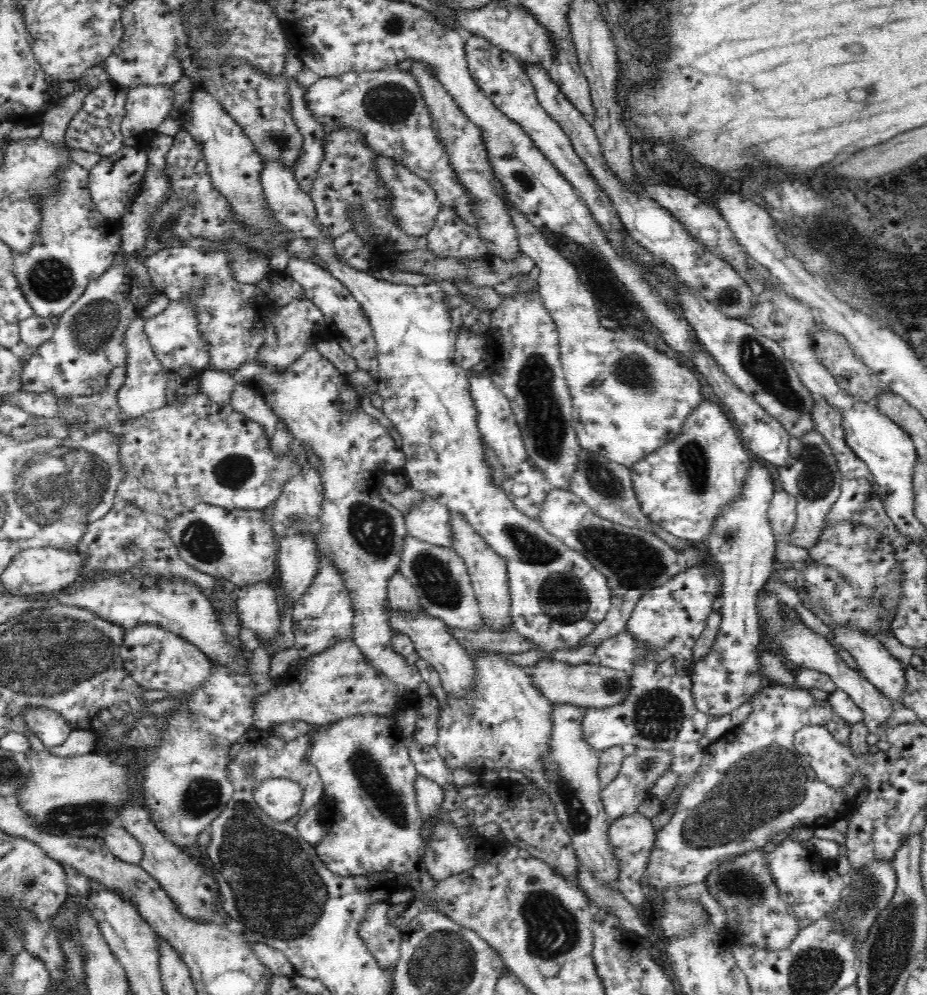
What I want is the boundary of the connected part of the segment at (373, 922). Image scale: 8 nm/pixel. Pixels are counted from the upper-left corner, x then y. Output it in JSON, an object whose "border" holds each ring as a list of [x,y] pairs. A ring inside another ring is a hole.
{"border":[[[376,902],[369,906],[366,918],[358,928],[358,935],[383,969],[394,967],[399,962],[403,936],[402,930],[396,925],[390,925],[388,908],[388,902]]]}

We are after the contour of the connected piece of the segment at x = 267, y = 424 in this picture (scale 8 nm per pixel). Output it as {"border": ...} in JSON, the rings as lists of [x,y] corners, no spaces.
{"border":[[[237,382],[230,395],[229,403],[233,409],[243,413],[246,418],[250,418],[264,426],[268,439],[273,437],[279,418],[267,406],[263,397],[257,394],[251,387]]]}

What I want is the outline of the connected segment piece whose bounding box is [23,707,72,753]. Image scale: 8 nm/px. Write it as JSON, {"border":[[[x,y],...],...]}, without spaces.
{"border":[[[27,707],[23,718],[30,731],[42,740],[44,751],[47,753],[50,748],[62,746],[72,731],[68,723],[58,713],[50,709]]]}

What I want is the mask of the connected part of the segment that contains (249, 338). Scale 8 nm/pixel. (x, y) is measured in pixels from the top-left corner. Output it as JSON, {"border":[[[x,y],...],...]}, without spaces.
{"border":[[[182,245],[180,247],[166,248],[153,252],[144,262],[148,269],[148,275],[152,285],[156,287],[158,294],[166,295],[171,301],[182,300],[188,297],[194,301],[194,307],[198,311],[198,327],[207,342],[210,342],[210,362],[208,368],[230,373],[246,361],[256,359],[259,349],[265,342],[266,326],[273,316],[274,303],[264,291],[254,284],[242,284],[234,279],[234,273],[230,269],[229,256],[226,248],[206,251]]]}

